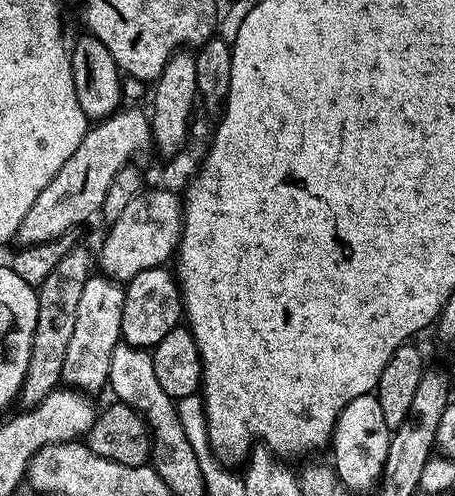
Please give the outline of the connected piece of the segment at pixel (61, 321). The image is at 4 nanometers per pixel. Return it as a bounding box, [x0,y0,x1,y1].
[18,244,93,407]

